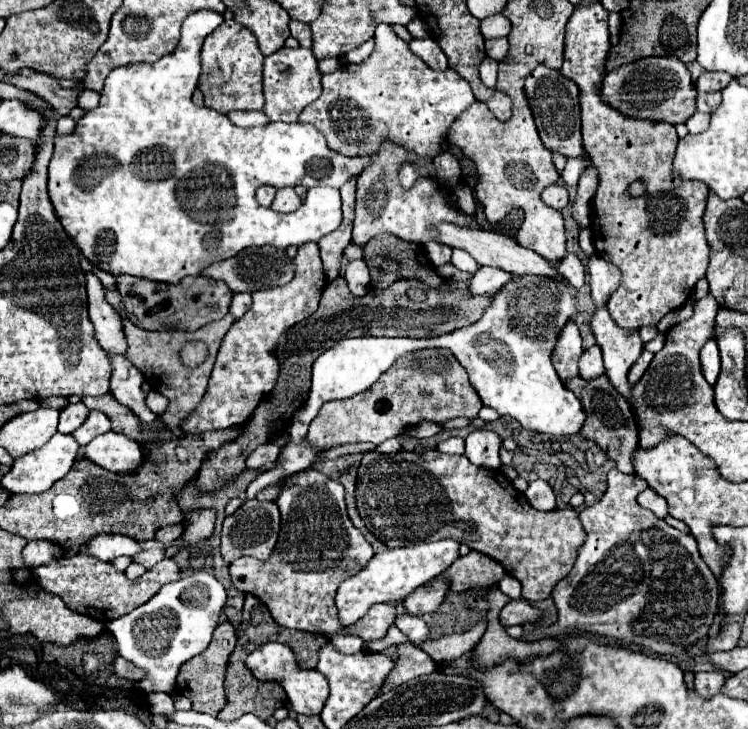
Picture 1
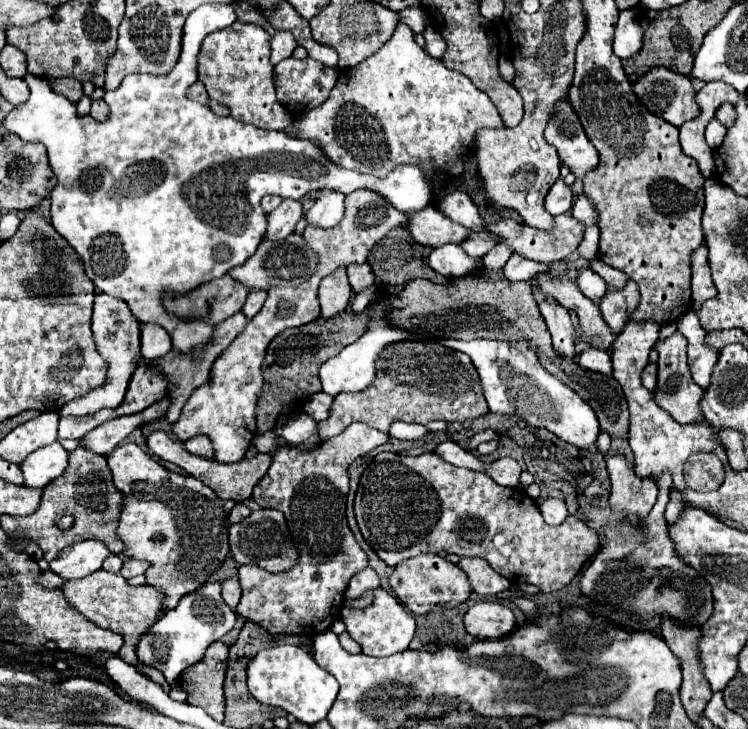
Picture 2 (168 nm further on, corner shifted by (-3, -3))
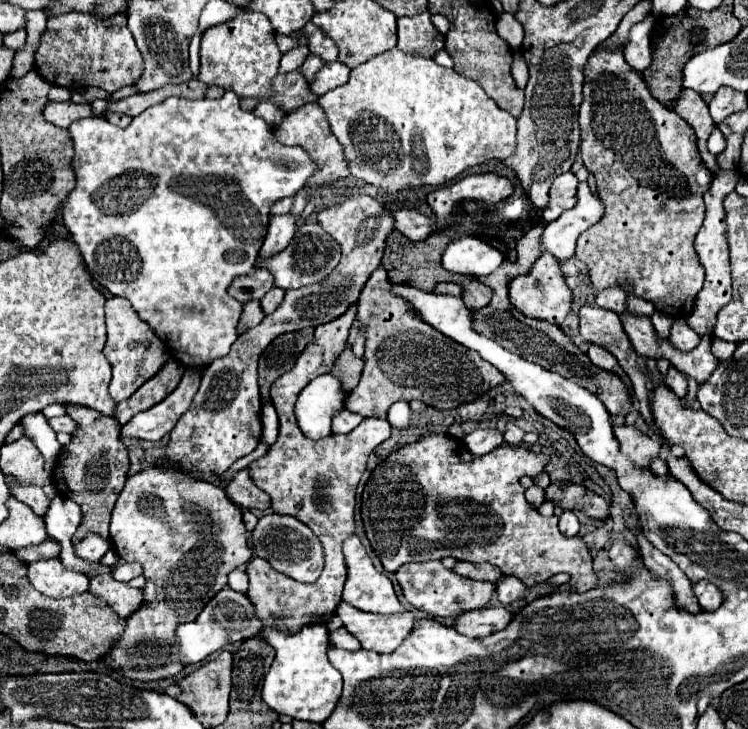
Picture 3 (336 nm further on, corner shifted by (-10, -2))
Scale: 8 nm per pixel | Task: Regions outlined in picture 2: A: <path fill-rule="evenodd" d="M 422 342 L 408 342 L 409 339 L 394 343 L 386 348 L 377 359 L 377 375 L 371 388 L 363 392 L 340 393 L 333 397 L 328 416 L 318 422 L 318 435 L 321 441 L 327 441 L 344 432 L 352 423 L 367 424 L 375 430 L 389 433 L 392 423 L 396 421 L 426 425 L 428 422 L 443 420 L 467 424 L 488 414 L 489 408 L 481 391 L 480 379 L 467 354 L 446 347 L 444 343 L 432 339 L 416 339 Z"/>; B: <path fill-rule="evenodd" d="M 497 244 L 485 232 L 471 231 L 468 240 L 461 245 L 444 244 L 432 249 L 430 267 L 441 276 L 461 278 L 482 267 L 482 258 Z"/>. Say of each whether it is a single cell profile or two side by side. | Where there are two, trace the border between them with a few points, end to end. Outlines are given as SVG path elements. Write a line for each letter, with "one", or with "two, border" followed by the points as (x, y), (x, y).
A: one
B: two, border (461, 244), (461, 247), (472, 258), (481, 259)

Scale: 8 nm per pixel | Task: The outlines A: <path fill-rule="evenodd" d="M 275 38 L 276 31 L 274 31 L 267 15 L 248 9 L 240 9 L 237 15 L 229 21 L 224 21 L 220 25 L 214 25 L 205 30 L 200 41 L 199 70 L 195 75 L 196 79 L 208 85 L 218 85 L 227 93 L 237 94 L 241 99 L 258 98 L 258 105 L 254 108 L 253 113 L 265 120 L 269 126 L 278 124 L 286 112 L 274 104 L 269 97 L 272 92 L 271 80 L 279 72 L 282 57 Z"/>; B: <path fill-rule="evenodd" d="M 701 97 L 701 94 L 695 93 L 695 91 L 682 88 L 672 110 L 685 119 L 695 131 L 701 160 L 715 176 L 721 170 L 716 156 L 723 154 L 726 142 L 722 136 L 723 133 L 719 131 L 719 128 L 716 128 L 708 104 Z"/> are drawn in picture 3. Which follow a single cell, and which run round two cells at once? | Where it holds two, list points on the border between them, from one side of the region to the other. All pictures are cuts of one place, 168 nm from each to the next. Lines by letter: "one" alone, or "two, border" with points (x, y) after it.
A: one
B: two, border (715, 127), (708, 136), (707, 148), (716, 155)

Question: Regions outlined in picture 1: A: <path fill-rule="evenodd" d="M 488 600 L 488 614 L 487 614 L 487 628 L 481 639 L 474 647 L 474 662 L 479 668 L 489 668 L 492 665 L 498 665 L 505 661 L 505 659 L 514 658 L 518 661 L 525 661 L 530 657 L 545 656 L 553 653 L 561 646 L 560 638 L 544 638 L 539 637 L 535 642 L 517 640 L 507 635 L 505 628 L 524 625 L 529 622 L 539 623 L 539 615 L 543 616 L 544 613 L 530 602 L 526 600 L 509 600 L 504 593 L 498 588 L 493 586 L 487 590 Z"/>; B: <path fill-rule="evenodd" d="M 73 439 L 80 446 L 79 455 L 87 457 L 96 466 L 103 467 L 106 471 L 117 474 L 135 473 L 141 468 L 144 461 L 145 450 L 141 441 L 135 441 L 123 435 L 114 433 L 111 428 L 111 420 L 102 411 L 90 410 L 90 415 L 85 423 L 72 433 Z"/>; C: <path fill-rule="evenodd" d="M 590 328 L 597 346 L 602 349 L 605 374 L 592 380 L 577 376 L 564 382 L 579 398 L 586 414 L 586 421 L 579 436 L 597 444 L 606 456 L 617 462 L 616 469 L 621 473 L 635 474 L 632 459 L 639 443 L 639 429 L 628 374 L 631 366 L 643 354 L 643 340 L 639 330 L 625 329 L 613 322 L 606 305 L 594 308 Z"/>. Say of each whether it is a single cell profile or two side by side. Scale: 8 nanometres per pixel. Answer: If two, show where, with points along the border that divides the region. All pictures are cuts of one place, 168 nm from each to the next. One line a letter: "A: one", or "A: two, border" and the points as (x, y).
A: two, border (510, 601), (498, 614), (499, 622), (504, 628)
B: two, border (112, 430), (95, 436), (84, 446), (80, 447)
C: two, border (606, 374), (608, 380), (628, 402), (635, 414)

